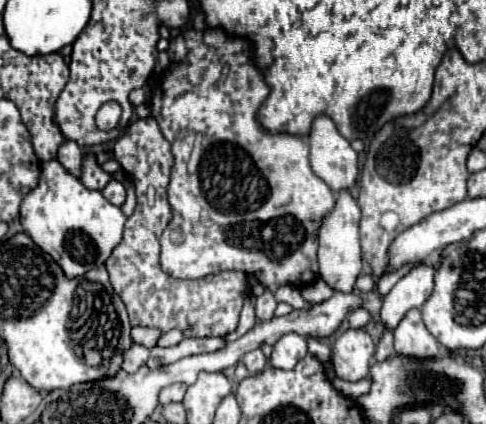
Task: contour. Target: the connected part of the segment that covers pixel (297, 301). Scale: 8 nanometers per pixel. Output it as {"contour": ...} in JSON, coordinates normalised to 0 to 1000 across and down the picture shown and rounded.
{"contour":[[[605,675],[572,679],[572,684],[564,689],[564,698],[568,698],[568,712],[588,712],[588,717],[597,717],[601,726],[626,726],[626,722],[630,722],[617,684],[605,679]]]}

